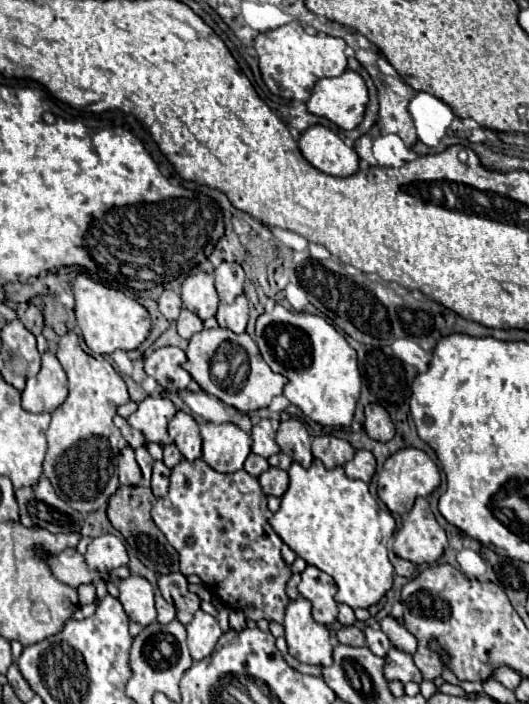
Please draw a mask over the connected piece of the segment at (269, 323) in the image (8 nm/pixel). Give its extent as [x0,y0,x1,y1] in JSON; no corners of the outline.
[255,304,361,426]

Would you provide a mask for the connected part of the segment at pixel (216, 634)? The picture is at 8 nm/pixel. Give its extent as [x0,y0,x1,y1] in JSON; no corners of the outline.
[187,610,223,662]

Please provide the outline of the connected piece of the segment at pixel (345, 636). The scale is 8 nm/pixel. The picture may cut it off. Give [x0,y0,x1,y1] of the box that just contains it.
[337,626,365,646]

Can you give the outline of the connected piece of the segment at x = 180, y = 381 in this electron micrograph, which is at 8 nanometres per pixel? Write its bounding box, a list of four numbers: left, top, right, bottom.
[145,346,193,390]

